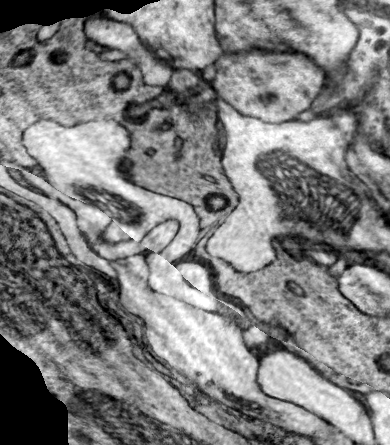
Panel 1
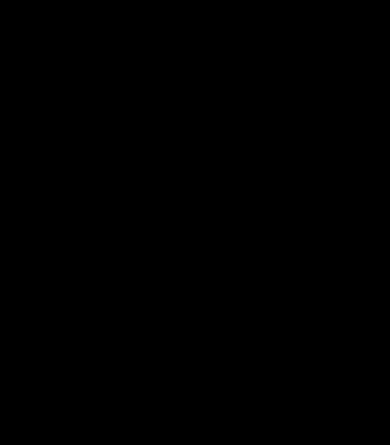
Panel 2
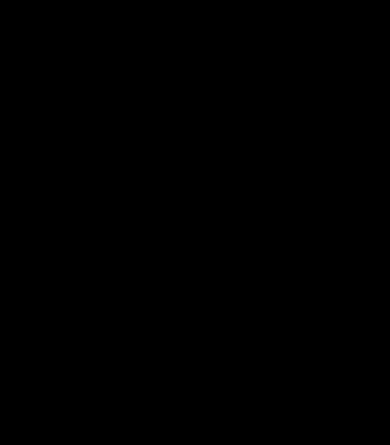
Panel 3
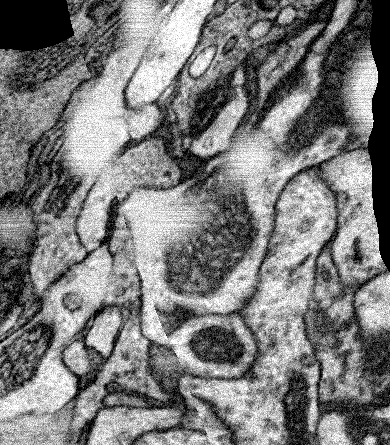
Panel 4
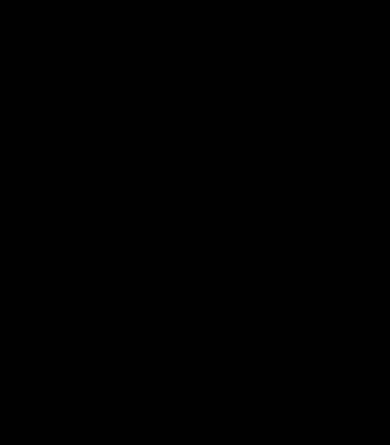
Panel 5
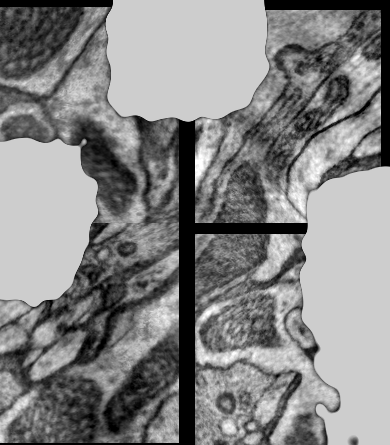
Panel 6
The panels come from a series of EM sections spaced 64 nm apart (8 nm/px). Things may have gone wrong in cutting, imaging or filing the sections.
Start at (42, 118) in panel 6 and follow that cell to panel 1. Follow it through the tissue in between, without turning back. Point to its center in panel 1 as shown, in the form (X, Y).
(267, 85)

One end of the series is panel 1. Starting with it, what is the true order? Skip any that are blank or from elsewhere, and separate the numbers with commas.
1, 4, 6

